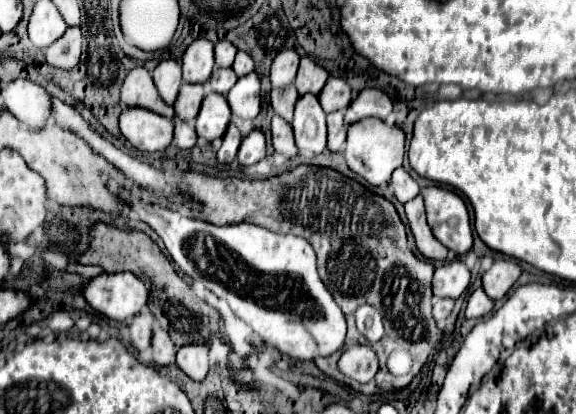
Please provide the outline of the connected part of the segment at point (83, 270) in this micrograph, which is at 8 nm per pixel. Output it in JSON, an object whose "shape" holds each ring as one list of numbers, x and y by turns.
{"shape":[[77,263,69,264,66,270,69,273,79,274,85,282,104,272,104,269,99,266,81,265]]}

